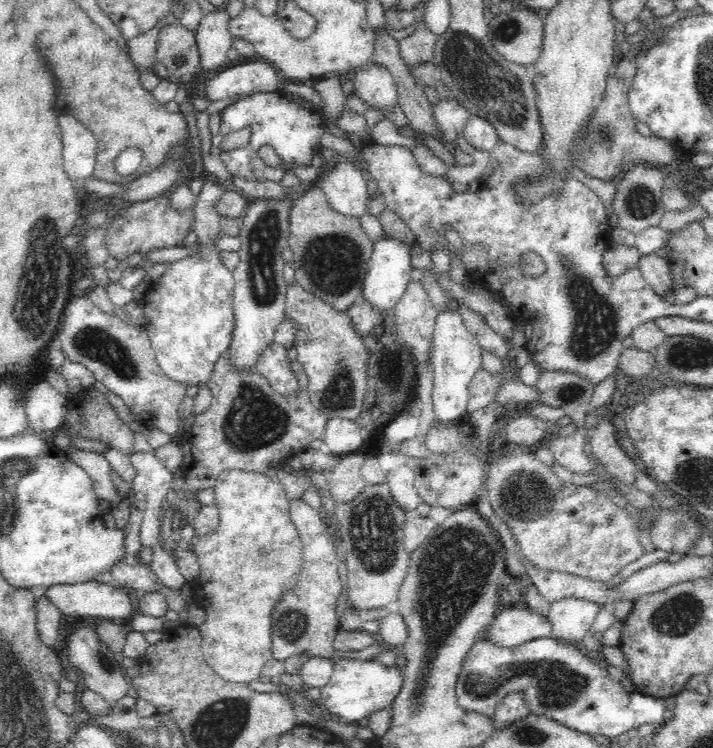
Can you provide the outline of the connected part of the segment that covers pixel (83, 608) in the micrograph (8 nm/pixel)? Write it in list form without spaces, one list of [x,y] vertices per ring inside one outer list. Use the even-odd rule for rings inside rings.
[[[93,581],[52,586],[44,591],[58,612],[68,616],[93,616],[127,623],[133,615],[128,589]]]

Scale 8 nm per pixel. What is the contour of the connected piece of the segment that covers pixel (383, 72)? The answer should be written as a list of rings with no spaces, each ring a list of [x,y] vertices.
[[[369,61],[356,69],[353,79],[355,95],[380,112],[396,106],[399,100],[396,81],[383,66]]]

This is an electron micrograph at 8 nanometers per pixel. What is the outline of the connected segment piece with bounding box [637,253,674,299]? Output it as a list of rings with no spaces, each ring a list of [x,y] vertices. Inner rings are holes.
[[[652,253],[642,255],[639,258],[637,267],[643,274],[646,282],[650,283],[655,294],[664,299],[664,294],[674,291],[674,285],[671,283],[671,274],[669,271],[668,261]]]

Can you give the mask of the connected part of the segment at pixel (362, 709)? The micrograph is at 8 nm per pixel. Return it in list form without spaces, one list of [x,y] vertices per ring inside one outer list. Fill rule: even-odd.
[[[340,658],[334,665],[330,682],[320,688],[319,706],[332,717],[338,717],[346,723],[363,724],[378,709],[393,703],[402,688],[402,669],[385,667],[376,659],[361,660]]]

